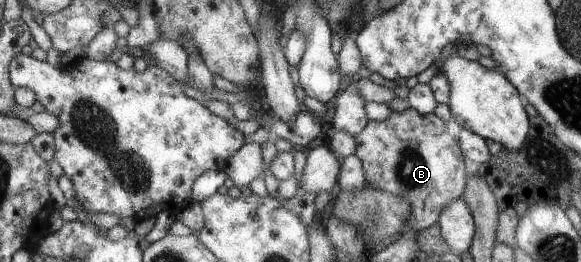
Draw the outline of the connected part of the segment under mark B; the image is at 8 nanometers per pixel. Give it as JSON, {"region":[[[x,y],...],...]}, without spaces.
{"region":[[[411,107],[391,112],[383,121],[368,120],[354,138],[354,154],[361,160],[367,184],[408,199],[408,230],[418,232],[437,223],[443,206],[459,198],[466,187],[465,157],[433,112],[423,114]]]}

